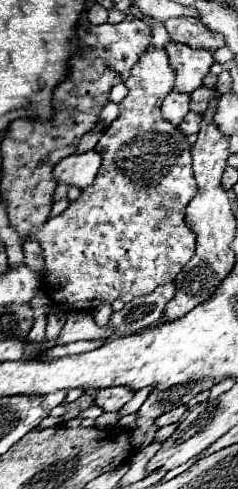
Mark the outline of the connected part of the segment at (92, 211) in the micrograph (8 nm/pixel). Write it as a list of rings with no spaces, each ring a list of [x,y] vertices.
[[[149,46],[133,64],[131,76],[125,84],[129,94],[119,104],[121,114],[109,124],[107,132],[95,146],[103,162],[93,186],[81,190],[79,198],[73,200],[65,212],[49,218],[45,224],[29,232],[29,240],[43,248],[43,292],[65,312],[91,312],[101,302],[131,302],[145,296],[157,286],[173,282],[195,254],[195,234],[185,224],[185,208],[197,194],[197,184],[191,170],[191,146],[185,134],[171,126],[161,114],[161,102],[175,84],[165,48]]]

